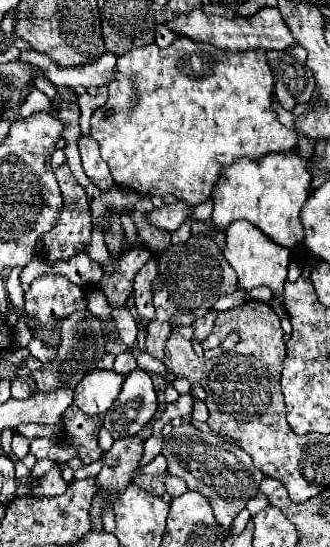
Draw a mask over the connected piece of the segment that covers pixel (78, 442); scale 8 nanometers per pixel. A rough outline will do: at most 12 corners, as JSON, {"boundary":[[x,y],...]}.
{"boundary":[[75,404],[63,414],[63,442],[77,446],[83,464],[101,460],[101,418]]}

